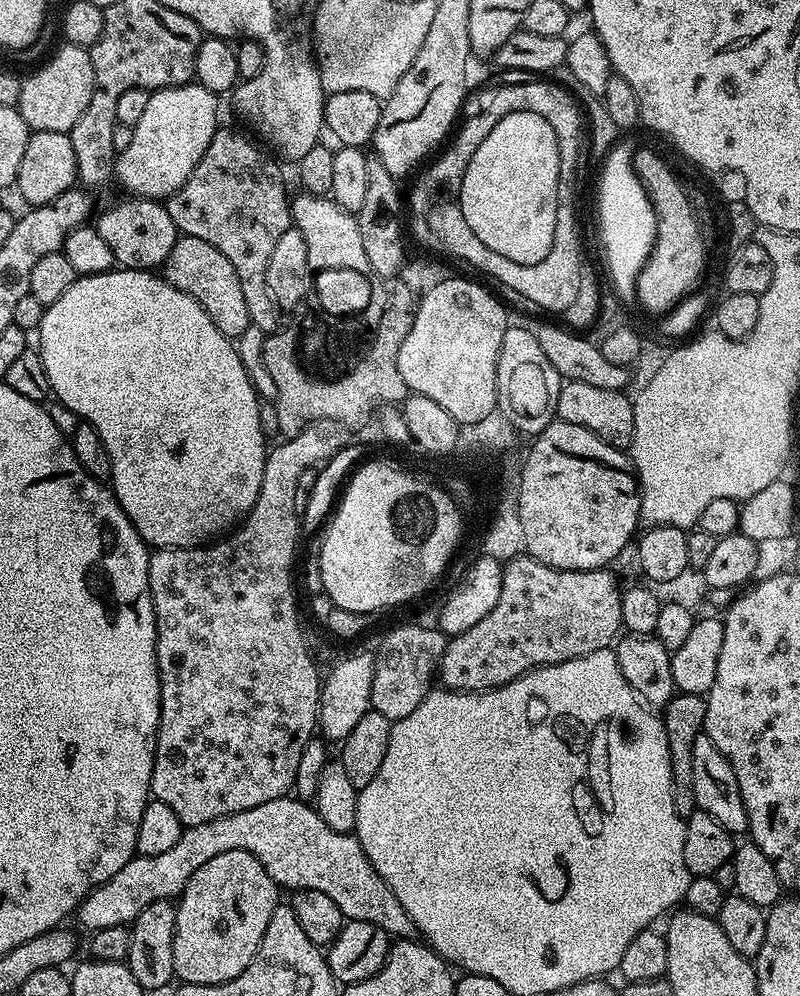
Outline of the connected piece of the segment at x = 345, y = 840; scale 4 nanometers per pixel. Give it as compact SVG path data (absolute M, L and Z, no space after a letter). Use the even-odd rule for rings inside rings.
M291 795L274 798L274 802L262 802L262 806L254 806L250 810L242 810L238 814L226 814L222 818L214 818L210 822L202 822L193 828L185 828L182 838L178 838L178 843L170 850L165 850L163 854L153 856L141 856L139 854L132 857L114 878L110 878L104 884L99 884L88 897L85 898L74 913L74 920L77 920L82 927L88 928L89 933L97 932L110 926L128 926L133 920L150 906L150 902L159 900L175 901L180 893L184 891L190 878L194 878L194 870L198 866L206 866L210 858L218 858L218 854L226 854L226 850L246 850L262 862L266 874L281 889L295 890L319 890L338 906L338 910L344 916L345 921L357 920L358 922L370 922L382 930L386 930L392 938L412 938L417 935L414 922L406 910L402 910L402 902L394 898L390 886L380 877L378 870L366 858L362 850L360 841L350 832L339 832L330 830L326 822L318 815L315 807L311 803Z

